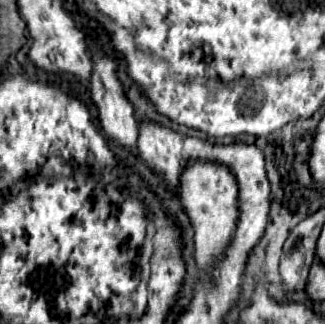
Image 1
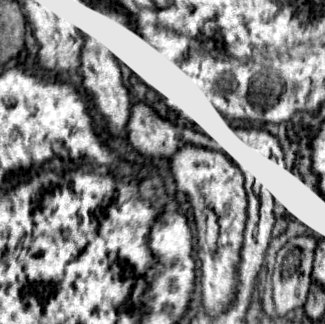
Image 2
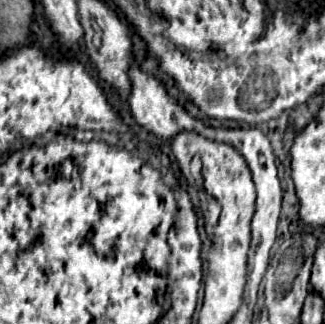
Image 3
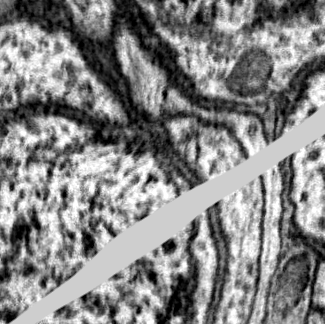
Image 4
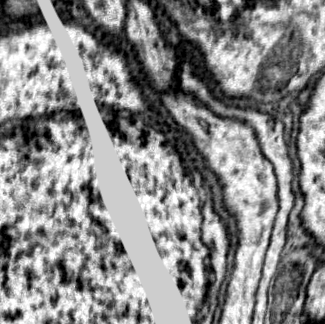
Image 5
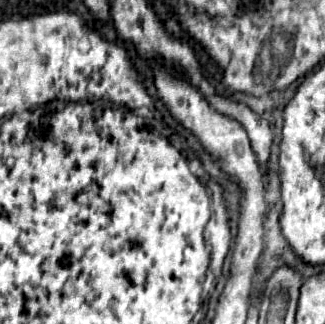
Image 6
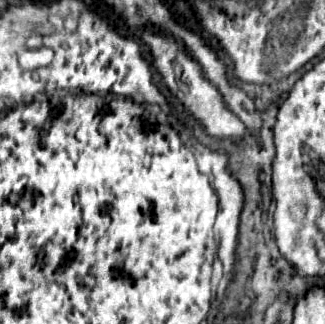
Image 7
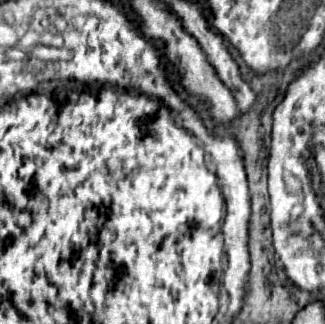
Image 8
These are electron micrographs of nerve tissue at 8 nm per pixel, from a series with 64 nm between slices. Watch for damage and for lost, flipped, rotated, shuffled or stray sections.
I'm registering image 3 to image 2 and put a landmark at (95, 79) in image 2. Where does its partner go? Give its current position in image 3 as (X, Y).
(101, 71)

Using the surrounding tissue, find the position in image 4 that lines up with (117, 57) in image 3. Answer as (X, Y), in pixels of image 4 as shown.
(108, 45)

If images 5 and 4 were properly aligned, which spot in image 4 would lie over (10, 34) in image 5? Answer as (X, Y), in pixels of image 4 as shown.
(0, 14)

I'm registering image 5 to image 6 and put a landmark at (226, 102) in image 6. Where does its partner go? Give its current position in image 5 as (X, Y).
(234, 98)

